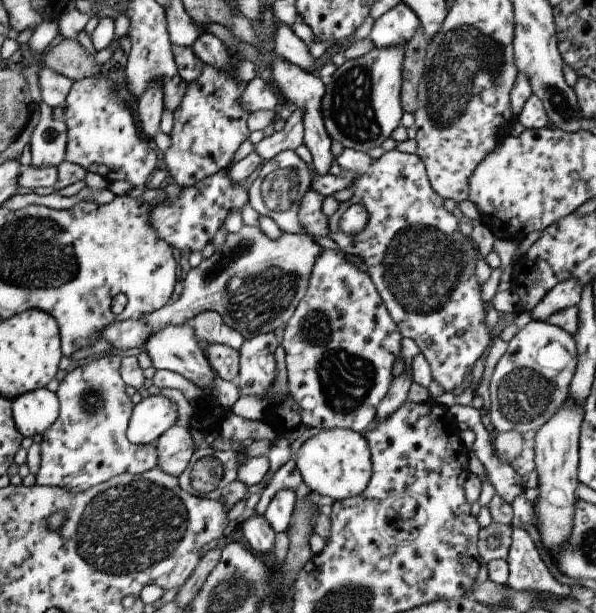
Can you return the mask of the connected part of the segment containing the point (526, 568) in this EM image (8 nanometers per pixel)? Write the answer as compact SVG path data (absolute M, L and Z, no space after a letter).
M512 528L510 550L506 557L509 565L506 585L520 592L543 591L556 596L571 596L571 587L561 584L551 575L527 530Z

